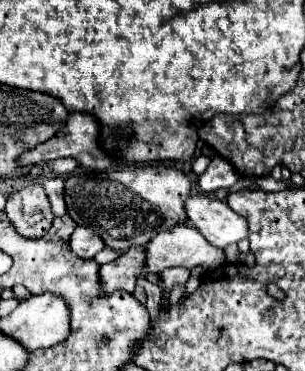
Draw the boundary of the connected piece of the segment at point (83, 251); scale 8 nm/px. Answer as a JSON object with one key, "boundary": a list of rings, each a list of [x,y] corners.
{"boundary":[[[77,227],[71,235],[71,249],[81,259],[93,259],[103,247],[105,243],[101,241],[101,237],[87,227]]]}

